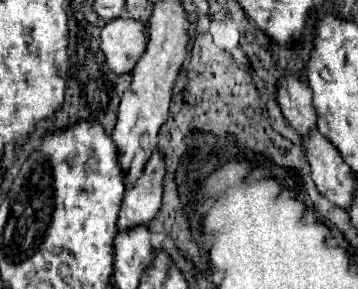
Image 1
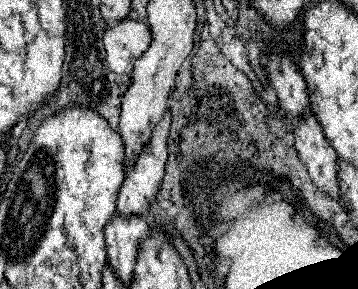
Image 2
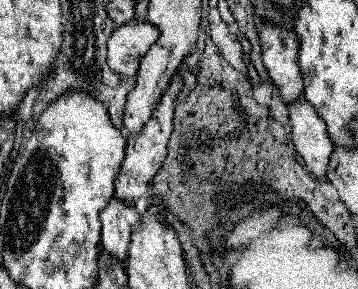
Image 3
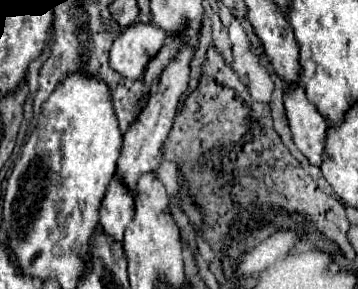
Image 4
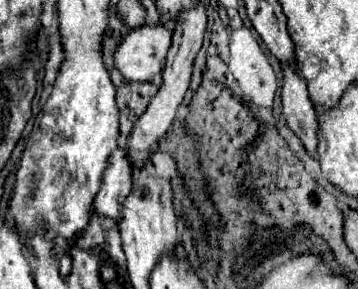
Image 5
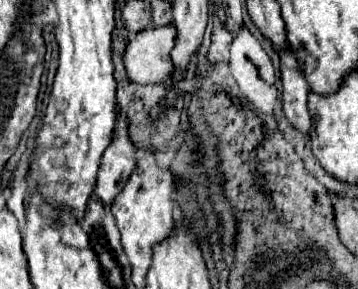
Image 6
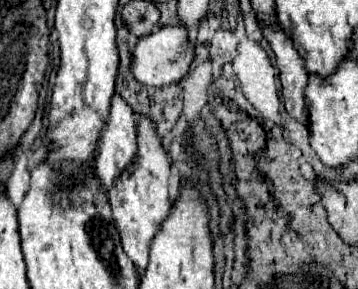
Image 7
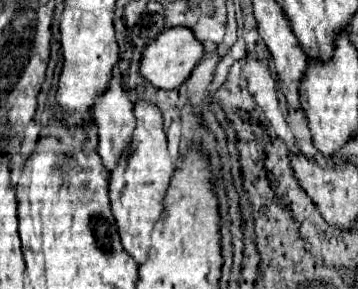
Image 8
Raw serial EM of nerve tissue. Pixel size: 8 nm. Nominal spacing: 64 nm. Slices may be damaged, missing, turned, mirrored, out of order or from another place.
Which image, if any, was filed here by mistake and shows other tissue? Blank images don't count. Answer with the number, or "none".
none

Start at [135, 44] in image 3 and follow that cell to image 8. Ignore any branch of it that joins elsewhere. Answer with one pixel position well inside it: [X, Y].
[167, 63]

